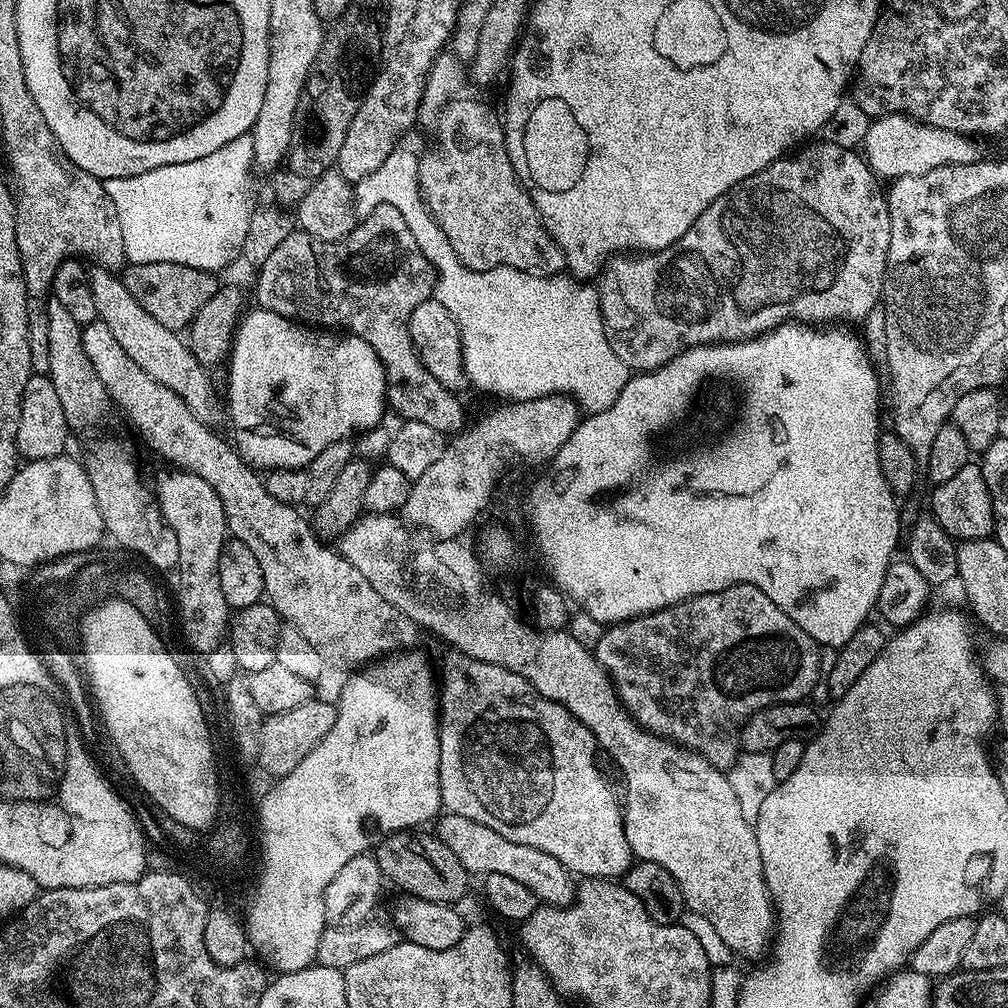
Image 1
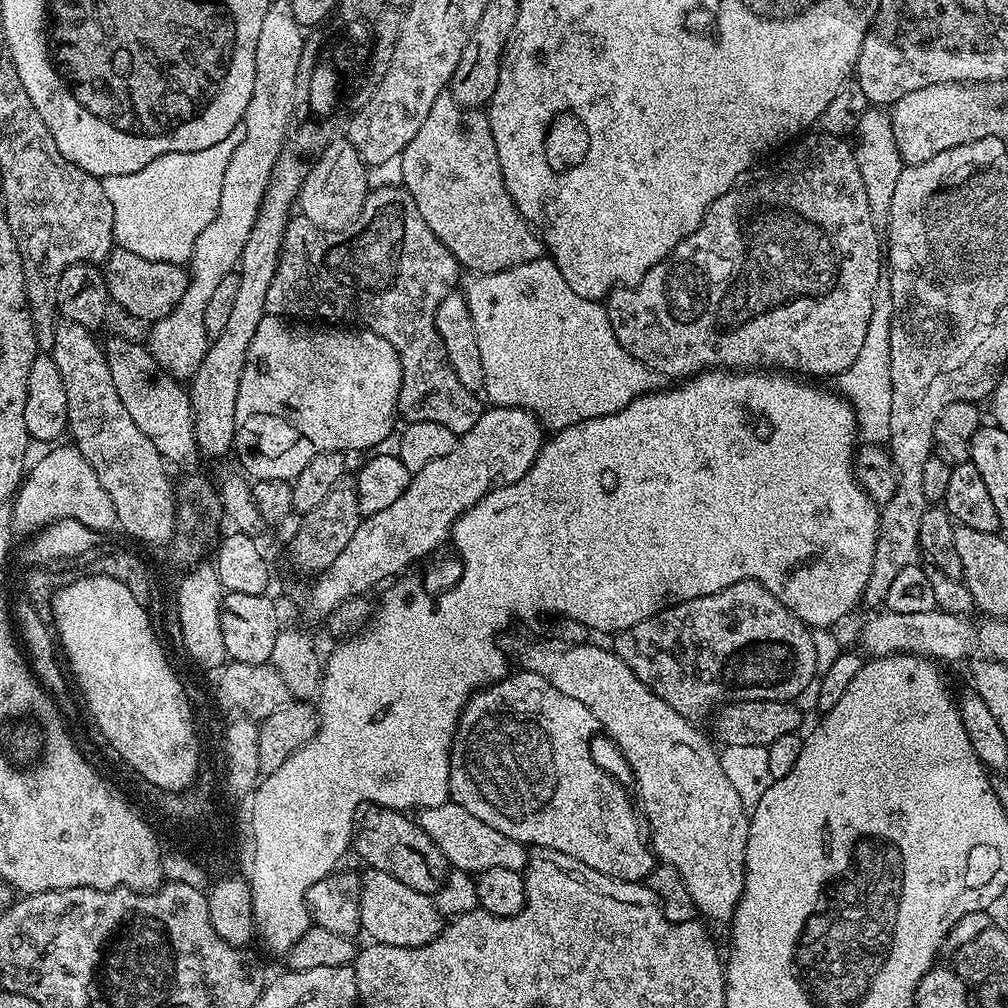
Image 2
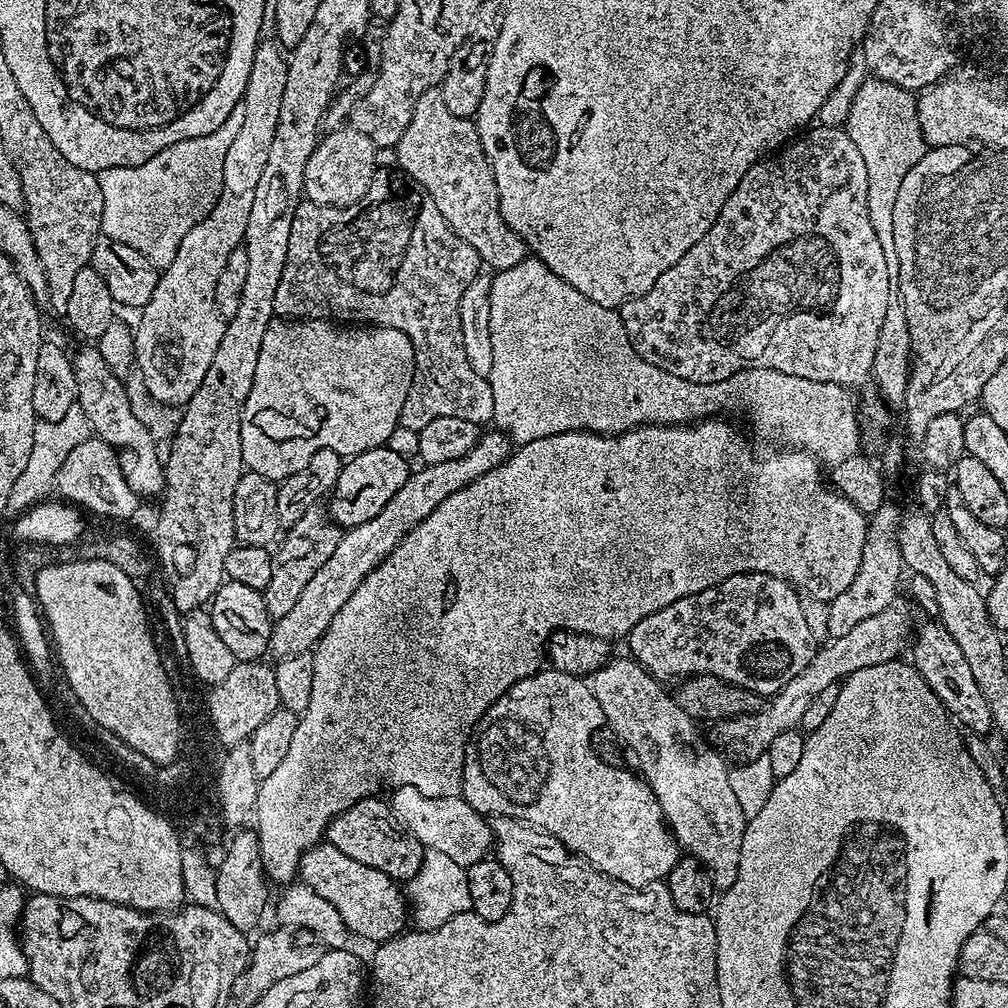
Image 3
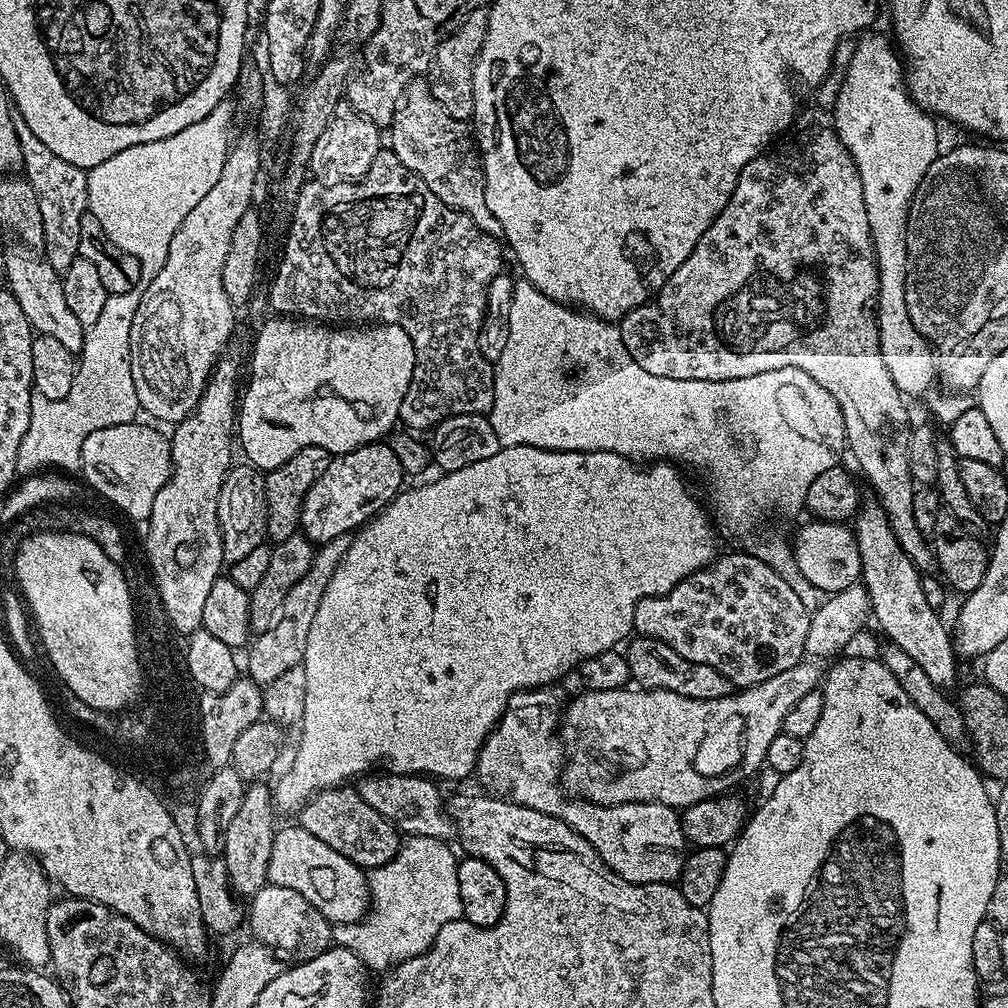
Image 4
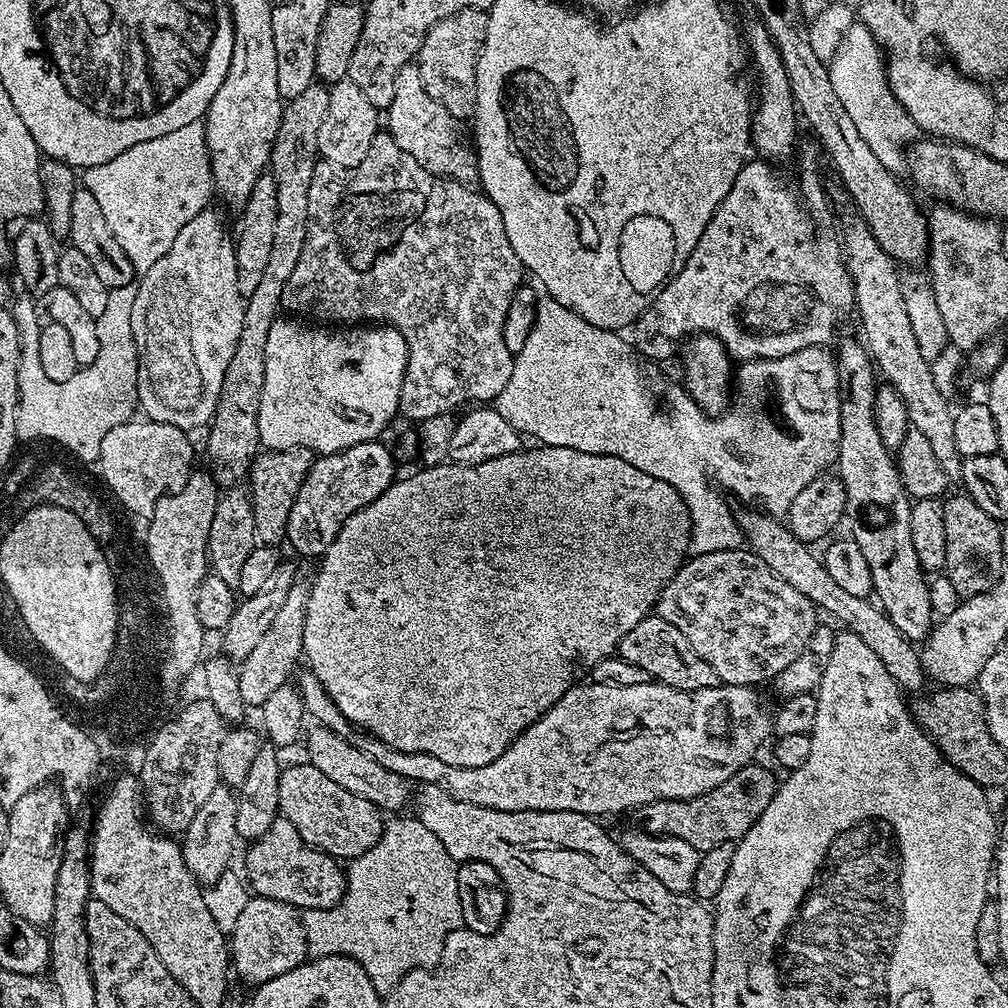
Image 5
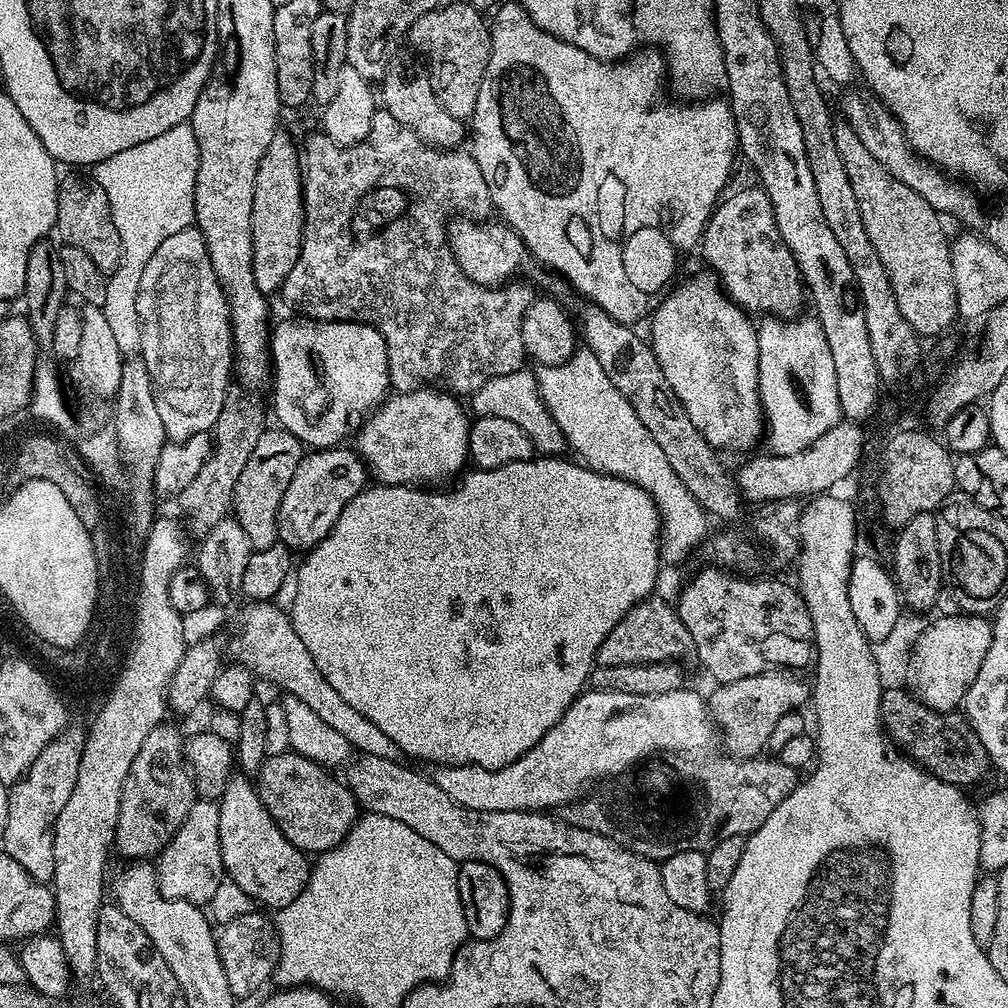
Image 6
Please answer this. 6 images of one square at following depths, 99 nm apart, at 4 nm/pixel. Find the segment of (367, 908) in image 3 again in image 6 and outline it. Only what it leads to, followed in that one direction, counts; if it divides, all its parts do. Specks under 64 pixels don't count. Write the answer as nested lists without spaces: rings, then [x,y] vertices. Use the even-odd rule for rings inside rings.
[[[233,774],[219,805],[218,842],[227,879],[236,882],[257,905],[265,904],[260,905],[265,909],[279,910],[294,902],[308,881],[309,857],[278,830],[274,818],[254,791],[253,781],[247,775]]]

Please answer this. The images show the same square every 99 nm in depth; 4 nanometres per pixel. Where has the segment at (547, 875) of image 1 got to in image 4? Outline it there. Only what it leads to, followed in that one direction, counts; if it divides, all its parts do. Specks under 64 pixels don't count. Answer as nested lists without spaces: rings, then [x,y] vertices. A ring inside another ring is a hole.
[[[390,772],[365,775],[359,784],[360,797],[401,833],[408,836],[429,836],[445,842],[453,839],[452,817],[448,815],[445,797],[440,797],[440,792],[436,789],[435,779],[421,775],[399,776],[396,772]]]

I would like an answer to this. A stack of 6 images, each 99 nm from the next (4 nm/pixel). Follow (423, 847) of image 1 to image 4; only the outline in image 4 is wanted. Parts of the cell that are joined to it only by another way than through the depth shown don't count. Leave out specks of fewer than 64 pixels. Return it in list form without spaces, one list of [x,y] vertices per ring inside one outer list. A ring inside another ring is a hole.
[[[351,787],[325,788],[316,793],[298,813],[299,827],[310,830],[314,838],[322,838],[326,846],[338,850],[350,862],[362,869],[371,870],[390,862],[398,854],[402,843],[401,833],[378,810],[371,808]]]

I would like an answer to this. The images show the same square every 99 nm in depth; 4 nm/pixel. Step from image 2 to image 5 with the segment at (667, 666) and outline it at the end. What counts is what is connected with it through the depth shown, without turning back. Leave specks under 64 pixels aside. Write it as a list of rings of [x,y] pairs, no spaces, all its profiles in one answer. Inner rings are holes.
[[[743,547],[714,550],[714,554],[702,554],[685,559],[676,569],[675,574],[669,578],[668,585],[661,590],[659,598],[656,599],[654,612],[666,622],[670,622],[670,626],[674,626],[675,629],[682,632],[686,642],[690,644],[694,654],[698,654],[698,658],[702,658],[702,662],[710,662],[710,666],[714,666],[714,674],[718,674],[721,684],[747,684],[749,686],[761,686],[760,684],[766,683],[767,680],[768,683],[775,681],[777,674],[786,670],[790,666],[790,662],[794,662],[794,658],[798,654],[796,632],[811,633],[814,627],[812,619],[818,616],[815,604],[811,604],[802,594],[798,594],[798,590],[794,590],[794,586],[786,586],[786,582],[782,582],[782,578],[774,575],[770,566],[766,566],[766,562],[762,562],[762,558],[758,558],[752,551],[745,550]]]

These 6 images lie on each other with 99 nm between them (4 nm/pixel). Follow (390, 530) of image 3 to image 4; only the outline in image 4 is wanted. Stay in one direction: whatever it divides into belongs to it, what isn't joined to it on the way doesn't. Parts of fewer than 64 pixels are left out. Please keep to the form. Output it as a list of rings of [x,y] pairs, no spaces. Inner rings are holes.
[[[339,536],[315,549],[310,570],[306,570],[306,574],[302,574],[302,578],[294,582],[294,590],[286,594],[286,602],[280,608],[279,619],[275,621],[273,627],[259,633],[251,641],[247,649],[247,652],[249,651],[247,679],[263,686],[274,682],[274,678],[279,678],[281,674],[286,674],[286,670],[303,664],[306,642],[310,638],[310,622],[314,622],[314,614],[318,614],[318,604],[322,602],[322,596],[326,594],[326,586],[340,559],[346,554],[349,543],[348,536]]]

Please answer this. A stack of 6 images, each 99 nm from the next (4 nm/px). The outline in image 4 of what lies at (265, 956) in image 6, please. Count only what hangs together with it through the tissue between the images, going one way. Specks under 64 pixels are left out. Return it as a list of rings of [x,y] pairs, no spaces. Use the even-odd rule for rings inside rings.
[[[265,884],[258,894],[250,898],[250,906],[246,908],[246,924],[252,927],[252,932],[257,941],[265,944],[277,953],[292,952],[296,948],[297,961],[303,962],[310,958],[318,958],[318,954],[328,951],[333,947],[333,925],[328,919],[306,902],[298,890],[286,890],[286,886]]]

